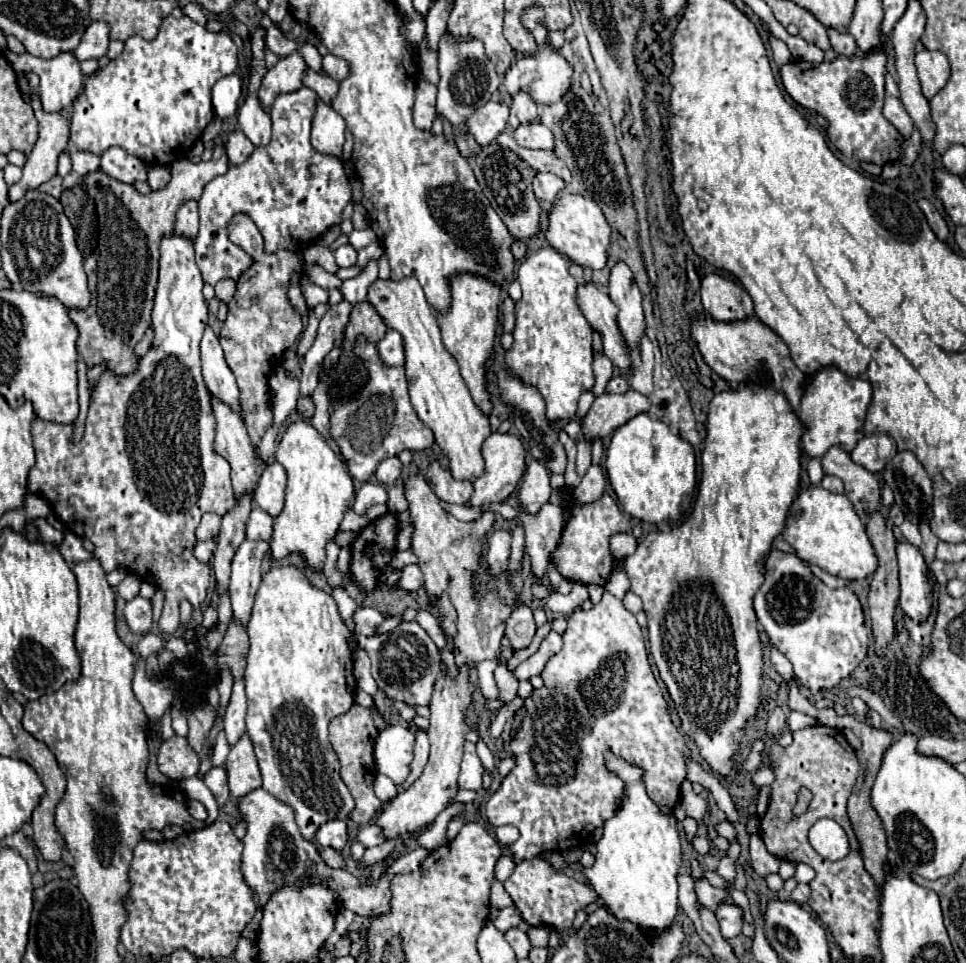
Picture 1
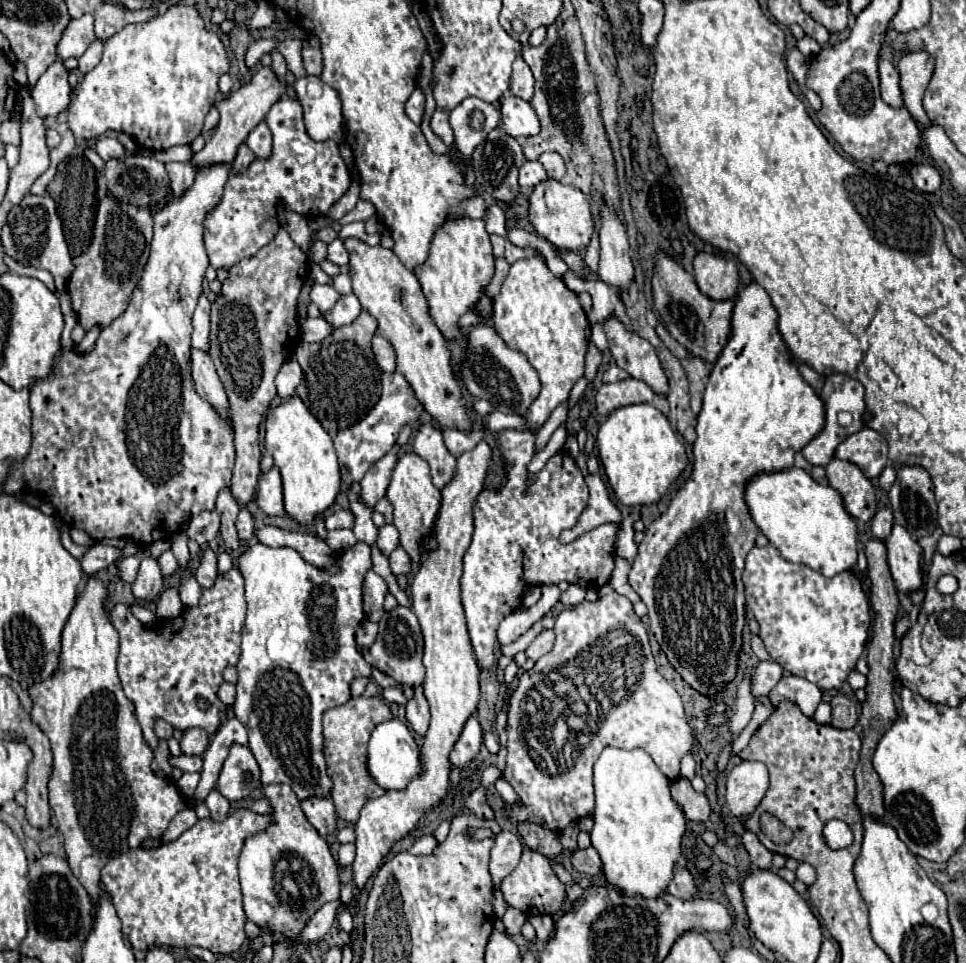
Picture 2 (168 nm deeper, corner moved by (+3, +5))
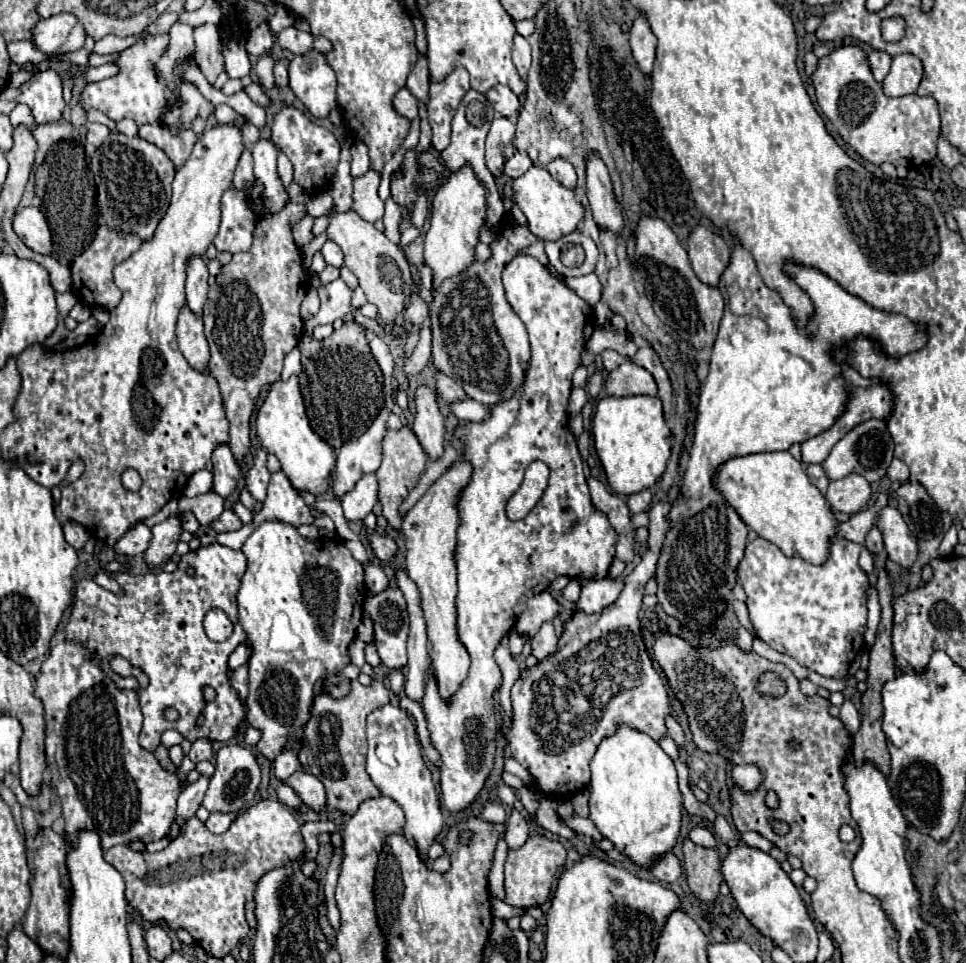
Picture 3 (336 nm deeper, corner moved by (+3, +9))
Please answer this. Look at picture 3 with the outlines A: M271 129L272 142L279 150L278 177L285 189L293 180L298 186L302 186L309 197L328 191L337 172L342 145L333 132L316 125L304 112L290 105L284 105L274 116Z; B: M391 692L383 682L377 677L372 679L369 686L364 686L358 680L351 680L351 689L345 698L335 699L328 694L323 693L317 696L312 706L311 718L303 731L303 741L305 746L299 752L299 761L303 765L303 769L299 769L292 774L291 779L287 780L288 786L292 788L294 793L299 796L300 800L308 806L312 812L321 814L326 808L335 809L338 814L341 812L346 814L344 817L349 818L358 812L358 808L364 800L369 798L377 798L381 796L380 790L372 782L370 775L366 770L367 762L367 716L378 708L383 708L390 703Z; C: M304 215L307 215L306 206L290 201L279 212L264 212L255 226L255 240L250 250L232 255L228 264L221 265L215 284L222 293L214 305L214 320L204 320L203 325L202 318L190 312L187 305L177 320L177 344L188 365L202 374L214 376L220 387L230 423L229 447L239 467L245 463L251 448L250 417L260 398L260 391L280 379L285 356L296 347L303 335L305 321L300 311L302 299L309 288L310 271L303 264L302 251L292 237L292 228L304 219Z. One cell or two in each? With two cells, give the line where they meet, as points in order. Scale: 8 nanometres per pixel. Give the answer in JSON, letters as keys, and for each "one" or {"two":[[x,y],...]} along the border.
{"A":{"two":[[279,151],[291,163],[293,179]]},"B":{"two":[[304,768],[323,785],[327,804]]},"C":{"two":[[203,325],[203,333],[209,352],[208,365],[211,373]]}}

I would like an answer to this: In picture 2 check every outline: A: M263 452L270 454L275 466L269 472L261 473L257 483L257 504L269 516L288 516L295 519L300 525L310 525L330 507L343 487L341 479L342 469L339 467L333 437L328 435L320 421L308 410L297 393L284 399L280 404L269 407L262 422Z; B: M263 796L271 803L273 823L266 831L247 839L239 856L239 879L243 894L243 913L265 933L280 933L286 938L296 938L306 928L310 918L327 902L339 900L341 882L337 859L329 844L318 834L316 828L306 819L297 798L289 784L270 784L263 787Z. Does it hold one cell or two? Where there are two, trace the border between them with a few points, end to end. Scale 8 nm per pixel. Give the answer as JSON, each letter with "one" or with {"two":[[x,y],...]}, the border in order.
{"A":{"two":[[275,464],[281,478],[281,497],[286,515]]},"B":"one"}

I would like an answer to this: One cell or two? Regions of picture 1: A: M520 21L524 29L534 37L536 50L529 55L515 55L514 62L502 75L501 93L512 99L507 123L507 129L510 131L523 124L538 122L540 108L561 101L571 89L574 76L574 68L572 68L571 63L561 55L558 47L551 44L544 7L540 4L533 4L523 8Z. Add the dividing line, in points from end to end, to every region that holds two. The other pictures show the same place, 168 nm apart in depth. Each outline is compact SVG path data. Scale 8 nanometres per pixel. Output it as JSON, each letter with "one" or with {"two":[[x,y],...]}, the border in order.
{"A":{"two":[[511,98],[516,93],[524,90],[540,107]]}}

